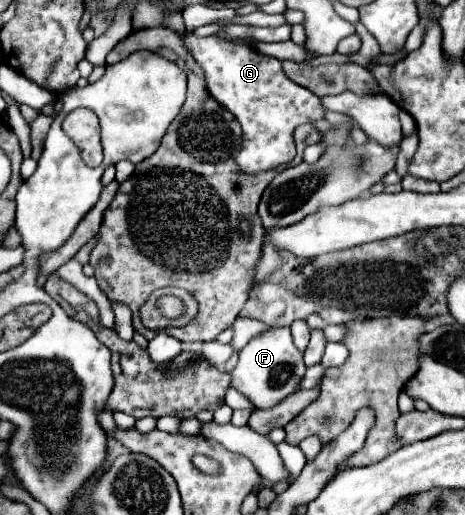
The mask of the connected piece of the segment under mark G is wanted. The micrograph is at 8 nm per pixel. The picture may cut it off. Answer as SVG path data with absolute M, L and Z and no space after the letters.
M186 31L184 39L188 51L206 73L210 95L242 123L242 149L236 157L240 169L244 173L258 173L290 163L296 155L294 129L302 123L324 119L326 109L320 105L320 99L290 81L278 59L258 53L252 45L222 37L196 37L192 31Z

